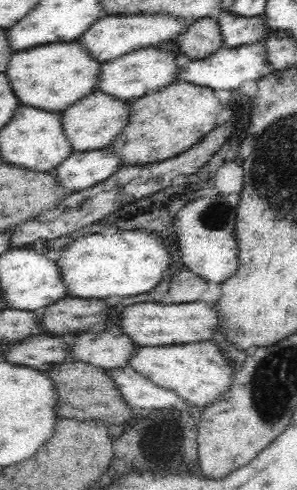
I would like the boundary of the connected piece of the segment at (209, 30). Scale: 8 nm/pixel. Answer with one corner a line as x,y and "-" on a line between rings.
206,17
193,22
186,30
185,35
176,41
181,54
189,59
207,59
216,51
223,48
223,31
216,17

